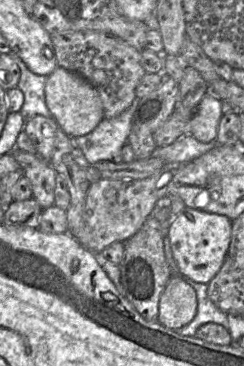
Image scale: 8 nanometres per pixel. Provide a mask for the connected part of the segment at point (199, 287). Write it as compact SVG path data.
M187 279L188 283L193 287L197 297L197 314L188 325L177 330L176 332L182 336L194 337L197 330L208 323L218 324L228 329L228 315L218 309L208 297L208 285L197 283Z

